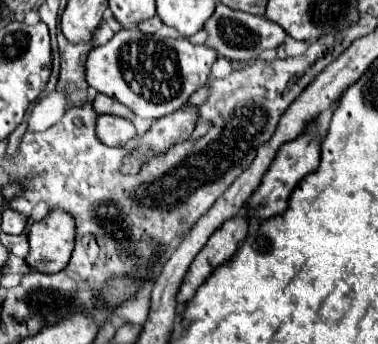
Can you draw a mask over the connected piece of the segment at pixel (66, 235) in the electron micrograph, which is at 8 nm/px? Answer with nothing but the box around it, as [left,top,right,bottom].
[26,210,74,274]

